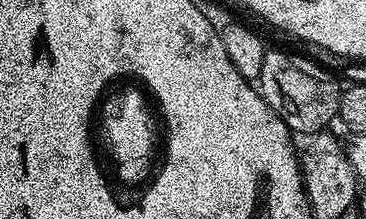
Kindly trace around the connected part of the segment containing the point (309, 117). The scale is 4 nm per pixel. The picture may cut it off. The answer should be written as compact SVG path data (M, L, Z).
M267 49L260 76L256 79L262 99L295 135L316 134L327 129L330 121L338 118L343 87L321 66L302 54L289 54L286 50Z

